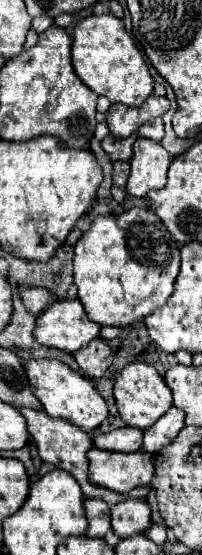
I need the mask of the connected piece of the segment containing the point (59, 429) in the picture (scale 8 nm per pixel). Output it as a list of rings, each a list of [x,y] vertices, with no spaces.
[[[18,408],[18,410],[26,418],[26,422],[28,422],[28,430],[32,434],[34,442],[38,444],[38,454],[40,454],[42,462],[70,472],[78,480],[78,484],[80,484],[80,488],[82,488],[86,498],[102,498],[108,504],[116,504],[116,500],[126,500],[126,498],[146,498],[146,494],[150,490],[148,486],[134,488],[128,494],[116,494],[112,490],[106,490],[106,488],[100,488],[100,486],[94,486],[94,484],[88,482],[88,458],[86,458],[86,452],[92,446],[92,438],[90,438],[88,432],[82,432],[74,424],[70,424],[68,420],[52,418],[44,410],[34,410],[34,408]]]

